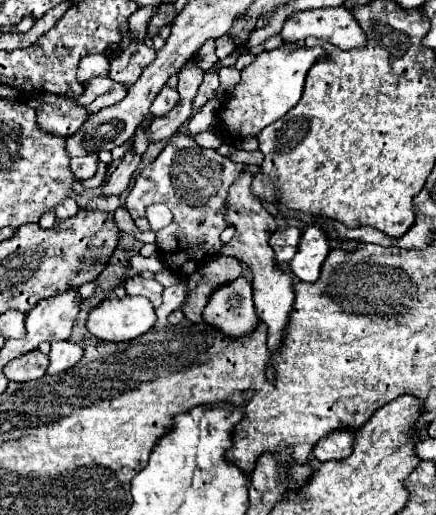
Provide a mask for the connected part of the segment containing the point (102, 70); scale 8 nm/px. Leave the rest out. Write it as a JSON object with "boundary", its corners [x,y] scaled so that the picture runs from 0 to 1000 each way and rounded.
{"boundary":[[[206,105],[206,109],[197,109],[197,113],[183,117],[183,136],[179,136],[183,163],[197,163],[206,155],[206,148],[197,148],[197,144],[220,144],[220,148],[248,144],[248,128],[252,124],[229,124],[225,113],[229,113],[225,105]]]}

